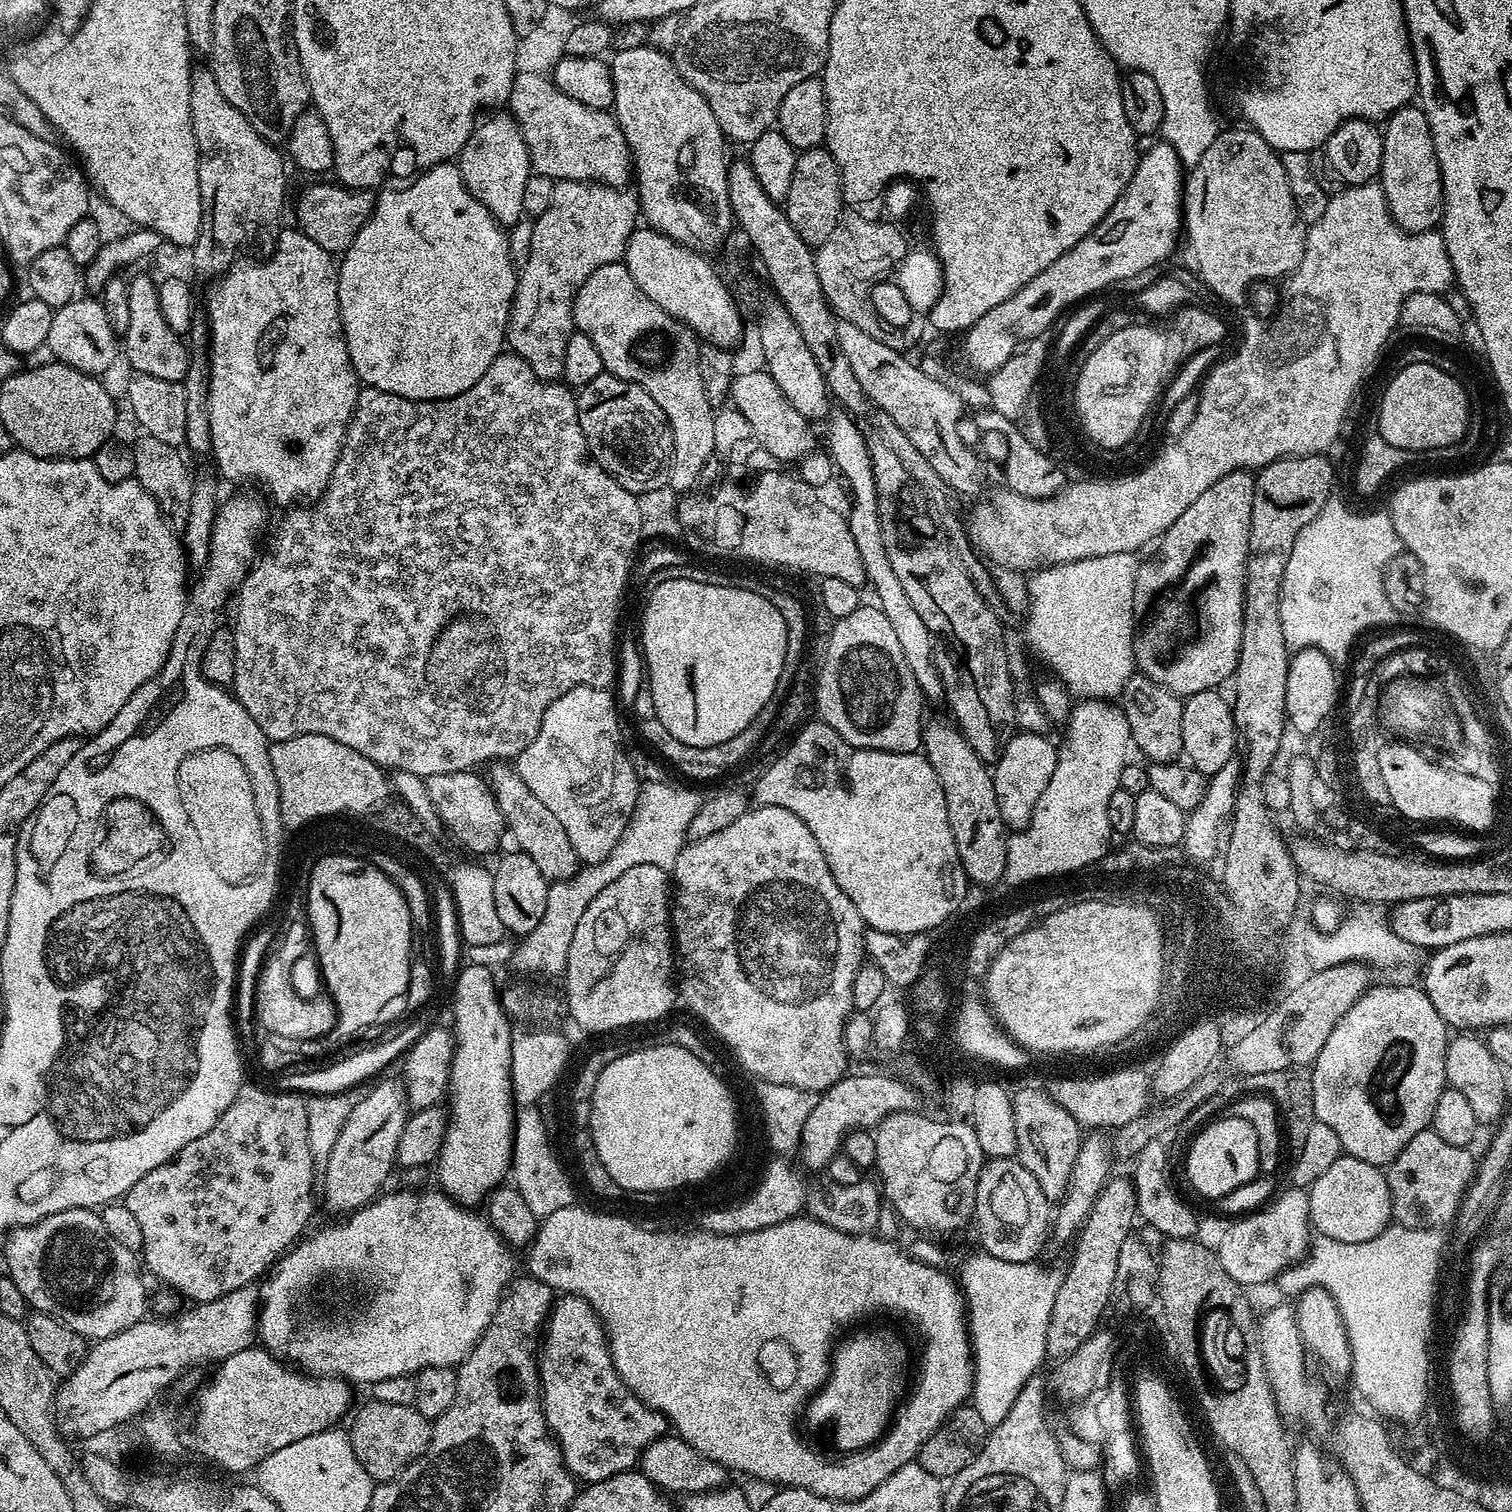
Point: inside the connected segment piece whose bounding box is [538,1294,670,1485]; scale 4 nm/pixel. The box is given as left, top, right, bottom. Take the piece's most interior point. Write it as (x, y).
(602, 1428)

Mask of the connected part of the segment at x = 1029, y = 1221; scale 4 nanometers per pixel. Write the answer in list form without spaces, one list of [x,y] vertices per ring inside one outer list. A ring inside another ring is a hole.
[[[991,1158],[979,1172],[975,1190],[974,1224],[978,1226],[983,1251],[1004,1262],[1033,1263],[1052,1228],[1052,1204],[1042,1188],[1019,1160]]]

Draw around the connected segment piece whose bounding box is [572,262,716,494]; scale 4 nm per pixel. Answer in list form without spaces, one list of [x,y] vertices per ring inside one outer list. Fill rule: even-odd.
[[[622,262],[602,266],[582,282],[572,304],[572,323],[575,331],[584,332],[594,342],[605,372],[642,386],[662,406],[672,431],[672,459],[666,484],[679,494],[691,493],[715,453],[716,412],[713,401],[706,398],[702,373],[698,371],[702,344],[696,333],[666,314],[658,302],[650,302]]]

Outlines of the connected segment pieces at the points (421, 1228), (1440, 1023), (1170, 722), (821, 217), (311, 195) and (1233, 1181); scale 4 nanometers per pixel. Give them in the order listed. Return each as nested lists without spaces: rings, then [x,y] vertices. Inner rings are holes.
[[[395,1190],[396,1192],[385,1191],[383,1194],[376,1197],[371,1204],[366,1205],[365,1208],[357,1208],[355,1212],[347,1217],[348,1220],[345,1224],[332,1224],[329,1228],[324,1228],[321,1232],[316,1232],[312,1237],[309,1235],[307,1238],[301,1239],[299,1243],[288,1249],[279,1260],[276,1261],[274,1267],[271,1269],[270,1277],[272,1280],[265,1279],[264,1292],[262,1288],[262,1295],[258,1300],[258,1340],[263,1347],[267,1348],[273,1356],[285,1361],[291,1362],[299,1371],[309,1376],[339,1376],[342,1380],[347,1380],[353,1385],[365,1384],[371,1386],[382,1382],[386,1378],[398,1378],[399,1376],[412,1376],[417,1372],[421,1372],[423,1368],[452,1368],[459,1366],[461,1362],[468,1356],[468,1351],[476,1346],[480,1337],[485,1335],[492,1317],[496,1314],[496,1307],[500,1305],[500,1297],[504,1295],[510,1281],[513,1279],[514,1271],[512,1272],[512,1256],[509,1245],[505,1244],[497,1232],[494,1231],[491,1224],[483,1215],[480,1216],[479,1211],[473,1210],[471,1207],[463,1204],[457,1204],[456,1201],[451,1200],[449,1196],[445,1196],[443,1191],[440,1190],[427,1190],[427,1191],[405,1191]]]
[[[1378,984],[1369,987],[1368,991],[1362,994],[1362,998],[1358,998],[1358,1002],[1354,1002],[1354,1006],[1350,1006],[1350,1010],[1342,1014],[1342,1018],[1338,1018],[1338,1026],[1334,1026],[1330,1038],[1326,1038],[1326,1046],[1322,1046],[1310,1071],[1314,1082],[1314,1114],[1317,1120],[1326,1122],[1326,1126],[1334,1129],[1334,1134],[1338,1134],[1338,1142],[1342,1142],[1347,1155],[1358,1158],[1362,1162],[1387,1166],[1394,1158],[1398,1158],[1398,1154],[1406,1146],[1406,1142],[1414,1138],[1414,1134],[1426,1130],[1432,1123],[1434,1106],[1438,1106],[1438,1098],[1446,1087],[1444,1075],[1446,1074],[1446,1050],[1450,1039],[1450,1029],[1438,1014],[1438,1010],[1434,1010],[1434,1002],[1430,1002],[1423,987],[1416,985],[1415,988],[1412,984]]]
[[[1133,671],[1130,682],[1126,682],[1122,693],[1122,711],[1126,722],[1130,726],[1130,734],[1135,751],[1140,751],[1145,756],[1145,761],[1153,764],[1170,764],[1181,759],[1184,747],[1182,746],[1182,706],[1184,700],[1176,696],[1170,690],[1166,690],[1164,686],[1158,686],[1154,682],[1154,678],[1145,676],[1143,672]]]
[[[827,147],[806,148],[797,155],[794,178],[790,181],[790,194],[786,194],[782,207],[790,218],[790,226],[794,226],[794,230],[798,230],[798,234],[810,246],[826,242],[826,238],[833,234],[846,212],[846,205],[838,162],[834,162]]]
[[[339,182],[332,184],[312,184],[300,196],[300,205],[296,208],[296,220],[299,231],[305,232],[322,250],[333,254],[343,254],[358,238],[358,230],[366,226],[376,205],[377,193],[367,188],[345,188]]]
[[[1230,1114],[1221,1115],[1213,1120],[1216,1121],[1206,1125],[1193,1138],[1192,1145],[1188,1148],[1188,1157],[1184,1160],[1184,1168],[1188,1171],[1188,1180],[1198,1195],[1219,1202],[1240,1187],[1246,1187],[1261,1175],[1261,1170],[1258,1138],[1254,1138],[1254,1126]]]

